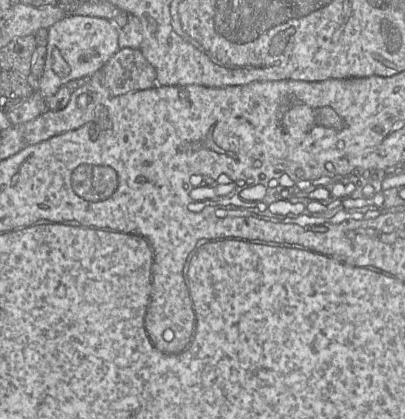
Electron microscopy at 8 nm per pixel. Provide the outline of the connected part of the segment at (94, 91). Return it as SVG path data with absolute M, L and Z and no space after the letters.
M102 68L88 77L88 81L75 90L70 97L67 106L58 111L45 110L40 116L26 122L20 126L22 134L28 145L34 145L45 141L53 136L71 131L83 126L86 123L98 125L100 122L103 105L113 96L111 96L108 87L105 84L105 77Z

